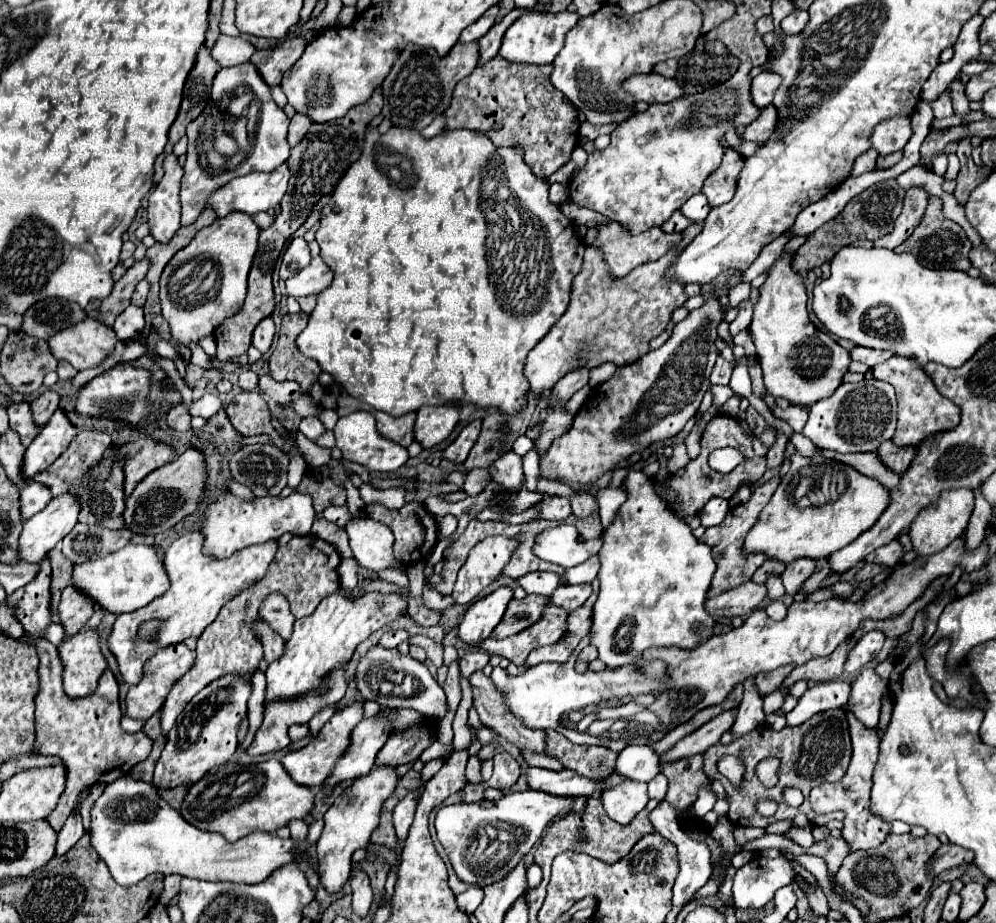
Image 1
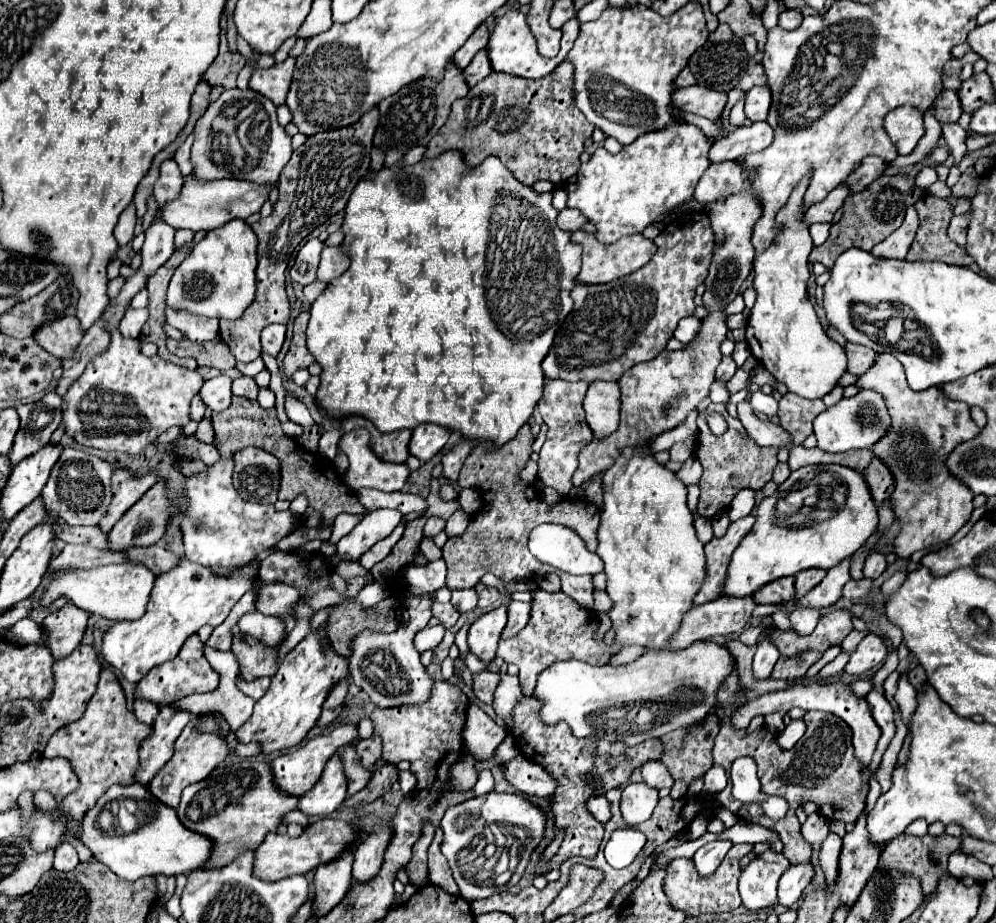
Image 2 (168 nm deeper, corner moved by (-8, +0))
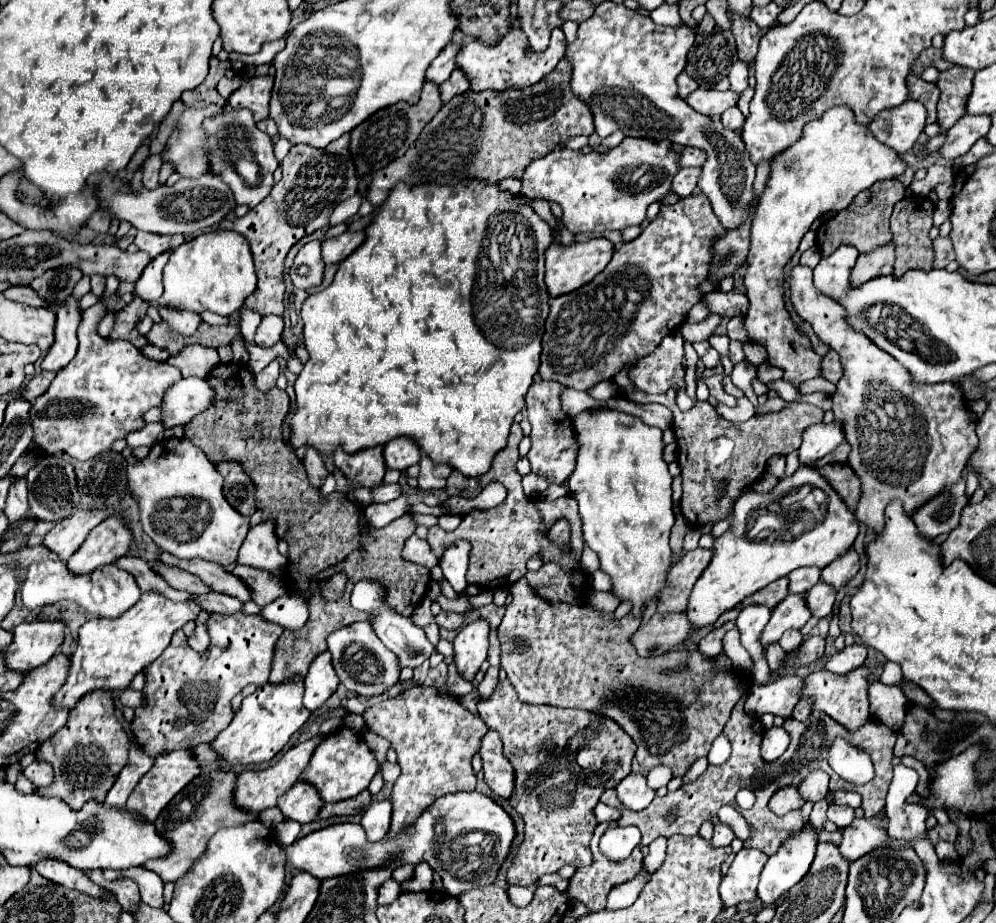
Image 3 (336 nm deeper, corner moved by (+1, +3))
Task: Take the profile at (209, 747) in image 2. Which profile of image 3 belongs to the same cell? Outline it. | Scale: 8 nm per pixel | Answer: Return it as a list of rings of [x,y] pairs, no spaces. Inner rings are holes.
[[[175,750],[175,752],[159,756],[155,760],[153,768],[139,780],[139,784],[131,792],[131,796],[127,800],[127,812],[135,814],[137,818],[141,818],[145,822],[153,822],[159,816],[159,812],[199,774],[201,774],[201,768],[199,768],[197,760],[193,758],[191,750]]]

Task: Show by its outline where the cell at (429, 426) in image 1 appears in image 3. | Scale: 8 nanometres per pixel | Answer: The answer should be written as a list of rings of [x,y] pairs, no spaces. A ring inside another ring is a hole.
[[[395,438],[383,446],[383,458],[389,470],[405,472],[409,466],[421,460],[421,450],[409,438]]]

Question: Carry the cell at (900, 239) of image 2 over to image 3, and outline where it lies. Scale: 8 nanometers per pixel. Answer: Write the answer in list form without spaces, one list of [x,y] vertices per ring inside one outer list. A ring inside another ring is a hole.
[[[887,244],[883,248],[877,248],[869,254],[859,254],[857,264],[851,270],[851,286],[865,284],[867,280],[873,280],[875,276],[887,276],[893,272],[893,260],[895,260],[895,248],[893,244]]]

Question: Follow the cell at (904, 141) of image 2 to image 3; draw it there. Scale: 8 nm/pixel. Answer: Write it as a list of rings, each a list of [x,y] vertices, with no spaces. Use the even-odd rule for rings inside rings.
[[[907,100],[901,106],[883,110],[869,124],[873,136],[893,148],[897,154],[911,150],[925,128],[927,110],[917,100]]]

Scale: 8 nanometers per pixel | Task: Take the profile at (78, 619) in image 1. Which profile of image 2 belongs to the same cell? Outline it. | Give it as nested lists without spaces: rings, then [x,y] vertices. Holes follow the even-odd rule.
[[[66,603],[60,611],[50,613],[44,619],[42,625],[50,631],[44,645],[48,645],[48,649],[52,651],[52,655],[56,655],[56,659],[66,657],[80,645],[82,635],[88,627],[88,619],[90,613],[74,607],[74,603]]]

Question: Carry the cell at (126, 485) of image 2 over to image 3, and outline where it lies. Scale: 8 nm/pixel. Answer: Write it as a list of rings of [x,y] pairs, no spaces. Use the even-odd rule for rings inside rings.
[[[103,510],[97,512],[77,512],[73,518],[61,520],[55,524],[55,528],[51,532],[47,532],[43,546],[49,548],[51,552],[55,552],[63,562],[67,562],[77,548],[83,544],[83,540],[87,538],[87,534],[99,524],[103,522]]]

